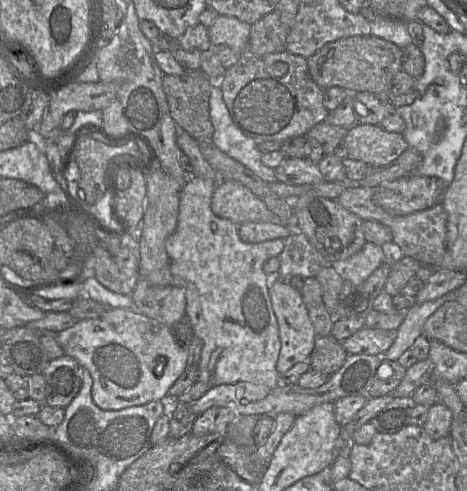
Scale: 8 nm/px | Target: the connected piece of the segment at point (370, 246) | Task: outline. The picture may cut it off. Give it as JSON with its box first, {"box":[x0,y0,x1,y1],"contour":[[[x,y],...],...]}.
{"box":[337,241,384,285],"contour":[[[366,241],[361,250],[337,266],[345,281],[360,285],[384,262],[382,247]]]}

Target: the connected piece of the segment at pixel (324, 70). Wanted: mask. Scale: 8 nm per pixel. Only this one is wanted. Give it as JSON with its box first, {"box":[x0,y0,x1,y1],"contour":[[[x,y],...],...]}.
{"box":[307,35,402,98],"contour":[[[373,35],[349,36],[325,44],[307,58],[307,64],[311,78],[323,90],[338,86],[348,92],[370,92],[385,98],[391,80],[402,70],[402,50]]]}

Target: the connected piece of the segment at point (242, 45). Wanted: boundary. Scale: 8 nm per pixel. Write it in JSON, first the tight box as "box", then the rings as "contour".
{"box":[208,15,250,54],"contour":[[[218,15],[208,28],[214,46],[226,45],[240,54],[247,50],[250,31],[250,24],[226,15]]]}

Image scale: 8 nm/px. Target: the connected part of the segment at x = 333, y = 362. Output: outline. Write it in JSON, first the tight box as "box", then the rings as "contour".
{"box":[307,335,347,377],"contour":[[[332,335],[316,336],[313,352],[307,362],[314,370],[330,377],[343,366],[347,355],[342,342]]]}

